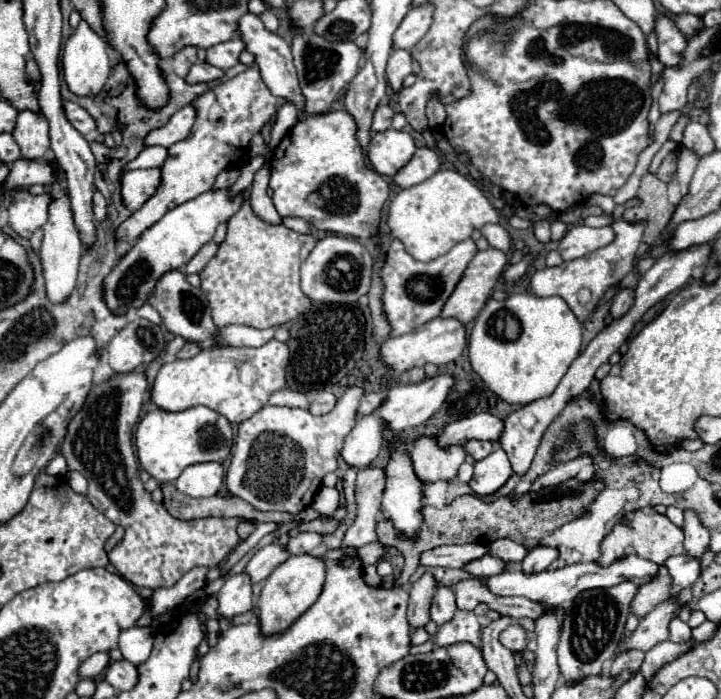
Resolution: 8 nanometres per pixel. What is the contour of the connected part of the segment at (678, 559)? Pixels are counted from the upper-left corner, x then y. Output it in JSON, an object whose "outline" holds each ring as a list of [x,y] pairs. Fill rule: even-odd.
{"outline":[[[672,556],[672,558],[668,558],[666,566],[674,578],[674,586],[678,586],[678,588],[692,586],[702,572],[700,560],[690,558],[690,556]]]}

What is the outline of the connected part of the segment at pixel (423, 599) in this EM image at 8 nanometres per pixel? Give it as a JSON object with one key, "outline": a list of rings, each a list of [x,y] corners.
{"outline":[[[426,572],[420,580],[412,584],[410,606],[408,606],[408,622],[412,628],[420,628],[430,622],[430,602],[434,590],[436,590],[436,580],[430,572]]]}

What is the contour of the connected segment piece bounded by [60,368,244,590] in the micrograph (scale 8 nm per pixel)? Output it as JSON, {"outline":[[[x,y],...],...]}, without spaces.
{"outline":[[[146,368],[116,374],[96,384],[80,412],[68,422],[60,454],[66,458],[68,470],[76,470],[88,480],[88,500],[92,506],[116,526],[124,528],[122,540],[108,552],[110,564],[130,584],[154,590],[176,584],[196,566],[220,566],[230,550],[238,546],[240,538],[236,528],[244,518],[210,516],[184,522],[170,516],[162,502],[152,500],[152,494],[140,480],[138,462],[132,450],[132,432],[148,388]]]}

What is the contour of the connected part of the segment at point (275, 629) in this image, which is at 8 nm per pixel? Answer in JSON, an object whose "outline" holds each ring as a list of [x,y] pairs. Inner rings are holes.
{"outline":[[[298,554],[282,562],[266,578],[266,584],[258,600],[260,626],[264,626],[264,634],[278,634],[280,630],[286,630],[292,622],[296,622],[296,618],[300,618],[300,614],[304,614],[304,610],[308,610],[320,596],[324,578],[326,578],[326,564],[316,556]]]}

